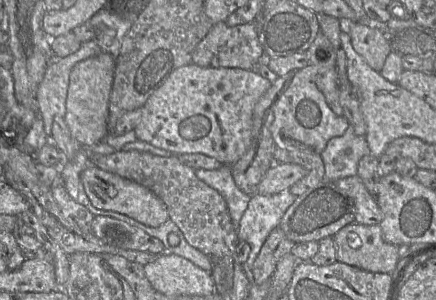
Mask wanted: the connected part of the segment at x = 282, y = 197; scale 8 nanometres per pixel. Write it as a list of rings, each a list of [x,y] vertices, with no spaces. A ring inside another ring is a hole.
[[[282,190],[273,195],[256,193],[251,196],[237,230],[239,241],[247,242],[251,248],[244,264],[248,273],[267,237],[279,226],[283,215],[295,199],[296,196],[289,190]]]

